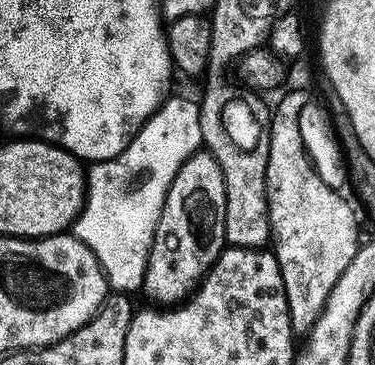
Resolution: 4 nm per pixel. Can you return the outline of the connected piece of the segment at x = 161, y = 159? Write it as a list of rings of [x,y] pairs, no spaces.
[[[167,97],[132,141],[114,158],[107,162],[91,165],[88,170],[88,193],[81,214],[74,220],[72,233],[98,257],[102,270],[106,273],[109,289],[114,292],[131,292],[141,287],[146,275],[146,265],[150,249],[154,243],[154,233],[162,215],[162,209],[168,196],[168,188],[180,172],[180,168],[202,146],[200,128],[200,106],[190,98]]]

